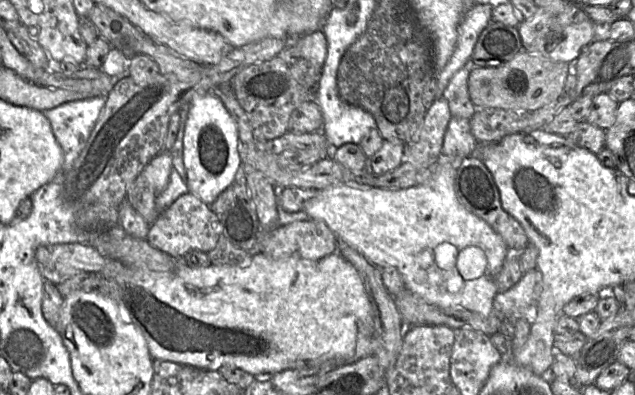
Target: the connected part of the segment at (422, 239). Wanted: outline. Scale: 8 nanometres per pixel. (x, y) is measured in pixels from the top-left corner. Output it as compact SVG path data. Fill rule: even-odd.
M442 156L438 162L433 166L433 172L430 178L423 184L405 189L385 189L369 184L365 185L350 185L341 184L331 186L322 190L308 200L303 209L310 217L310 219L324 222L327 227L336 235L336 237L356 251L363 255L371 264L383 269L387 266L396 267L403 276L407 290L421 296L430 303L442 307L462 306L473 312L477 312L483 316L489 316L493 313L493 304L496 294L499 292L497 287L497 274L499 273L507 253L507 245L503 238L483 219L469 212L459 201L455 192L455 177L457 169L462 161L462 157L458 156ZM440 270L442 272L443 281L437 285L430 285L426 280L429 272Z

